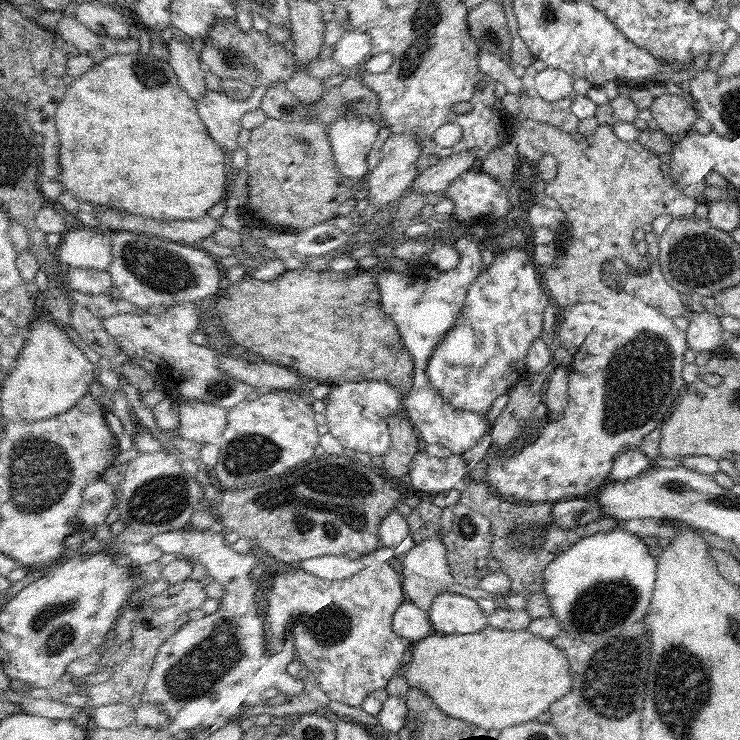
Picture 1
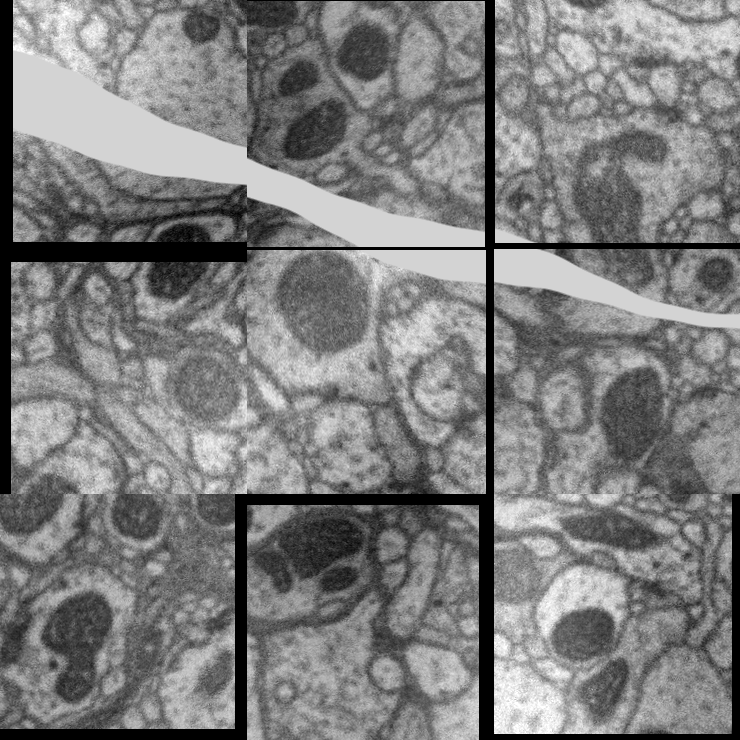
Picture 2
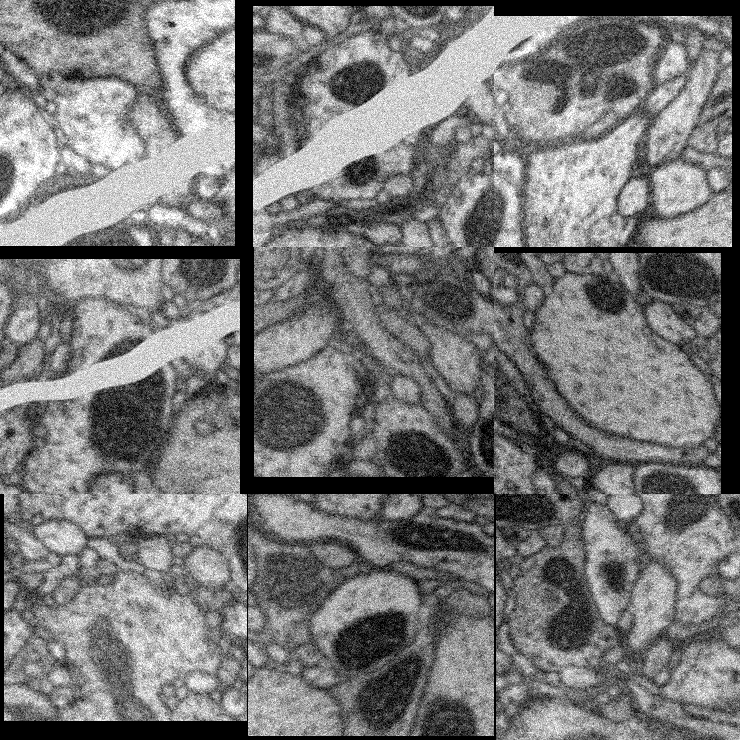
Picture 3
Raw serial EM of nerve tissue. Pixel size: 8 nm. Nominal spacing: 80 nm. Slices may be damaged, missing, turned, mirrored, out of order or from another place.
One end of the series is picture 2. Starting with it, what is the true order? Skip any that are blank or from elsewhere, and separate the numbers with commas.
2, 3, 1

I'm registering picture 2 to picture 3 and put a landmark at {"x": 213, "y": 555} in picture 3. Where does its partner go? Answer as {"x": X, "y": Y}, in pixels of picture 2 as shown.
{"x": 717, "y": 82}

